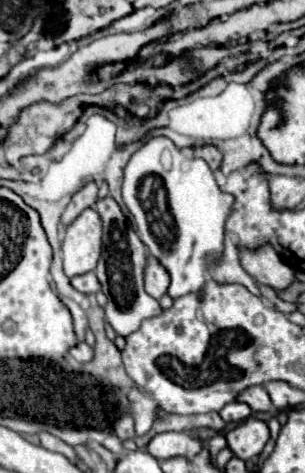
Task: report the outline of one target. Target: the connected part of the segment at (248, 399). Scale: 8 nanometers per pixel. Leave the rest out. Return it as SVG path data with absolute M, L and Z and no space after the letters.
M256 385L256 387L248 387L248 391L244 391L244 395L240 395L238 401L248 403L254 411L268 411L272 407L270 395L266 393L264 387Z

